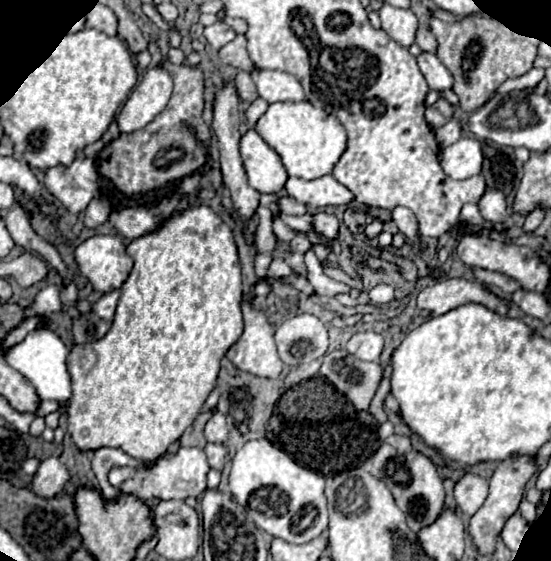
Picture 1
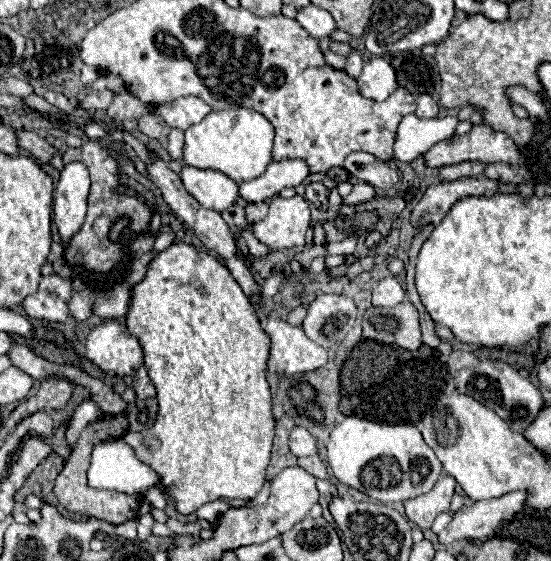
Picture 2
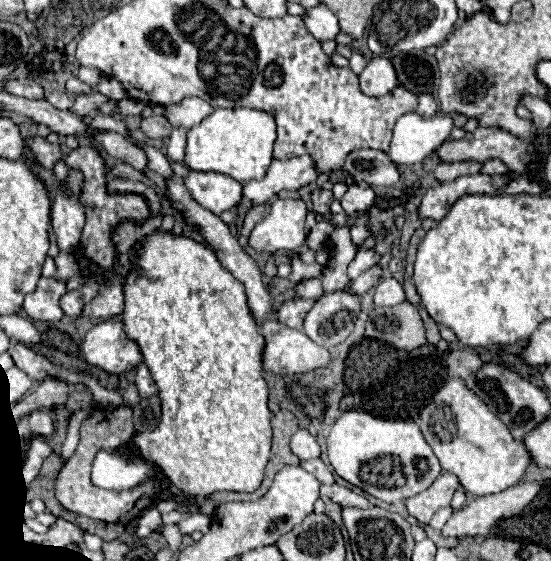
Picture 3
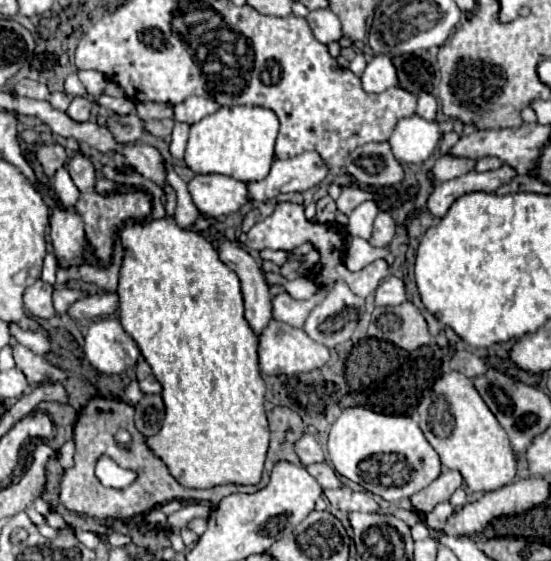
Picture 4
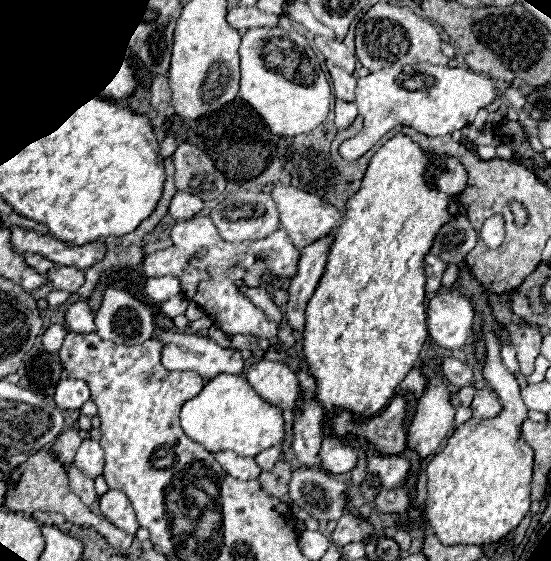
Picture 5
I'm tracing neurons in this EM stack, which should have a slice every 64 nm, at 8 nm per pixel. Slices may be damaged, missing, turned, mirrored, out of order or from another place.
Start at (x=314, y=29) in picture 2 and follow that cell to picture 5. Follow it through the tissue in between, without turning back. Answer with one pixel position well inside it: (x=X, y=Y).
(x=88, y=458)

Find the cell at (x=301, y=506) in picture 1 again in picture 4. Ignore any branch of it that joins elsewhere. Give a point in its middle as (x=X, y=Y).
(x=389, y=453)

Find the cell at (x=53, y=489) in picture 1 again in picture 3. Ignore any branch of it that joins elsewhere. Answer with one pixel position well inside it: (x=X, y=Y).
(x=237, y=527)

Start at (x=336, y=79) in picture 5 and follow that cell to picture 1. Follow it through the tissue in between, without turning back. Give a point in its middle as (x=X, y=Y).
(x=215, y=454)

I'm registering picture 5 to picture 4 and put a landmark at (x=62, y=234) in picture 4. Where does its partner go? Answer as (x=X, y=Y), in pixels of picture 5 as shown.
(x=425, y=440)

